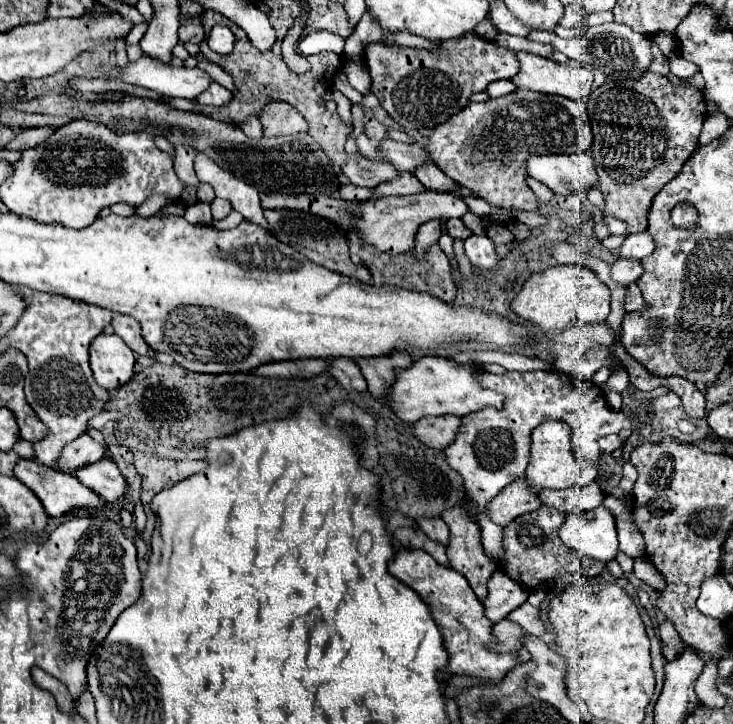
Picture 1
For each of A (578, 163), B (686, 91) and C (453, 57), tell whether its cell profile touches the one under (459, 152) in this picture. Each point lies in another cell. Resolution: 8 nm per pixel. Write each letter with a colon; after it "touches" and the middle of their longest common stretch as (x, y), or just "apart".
A: touches (549, 153)
B: touches (590, 126)
C: touches (451, 117)

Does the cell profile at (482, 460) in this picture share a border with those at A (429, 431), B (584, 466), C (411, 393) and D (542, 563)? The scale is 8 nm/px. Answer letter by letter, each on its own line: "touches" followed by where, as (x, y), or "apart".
A: touches (455, 433)
B: touches (571, 443)
C: touches (492, 389)
D: touches (500, 545)

